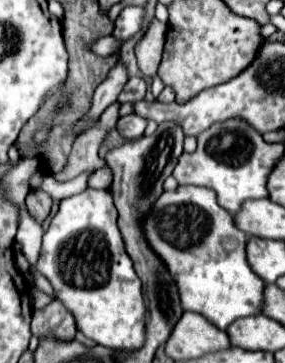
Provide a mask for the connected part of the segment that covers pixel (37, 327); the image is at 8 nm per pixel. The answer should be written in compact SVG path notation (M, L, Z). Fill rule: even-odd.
M53 299L43 311L35 311L31 329L37 337L55 335L59 339L73 339L77 323L71 311L59 299Z

